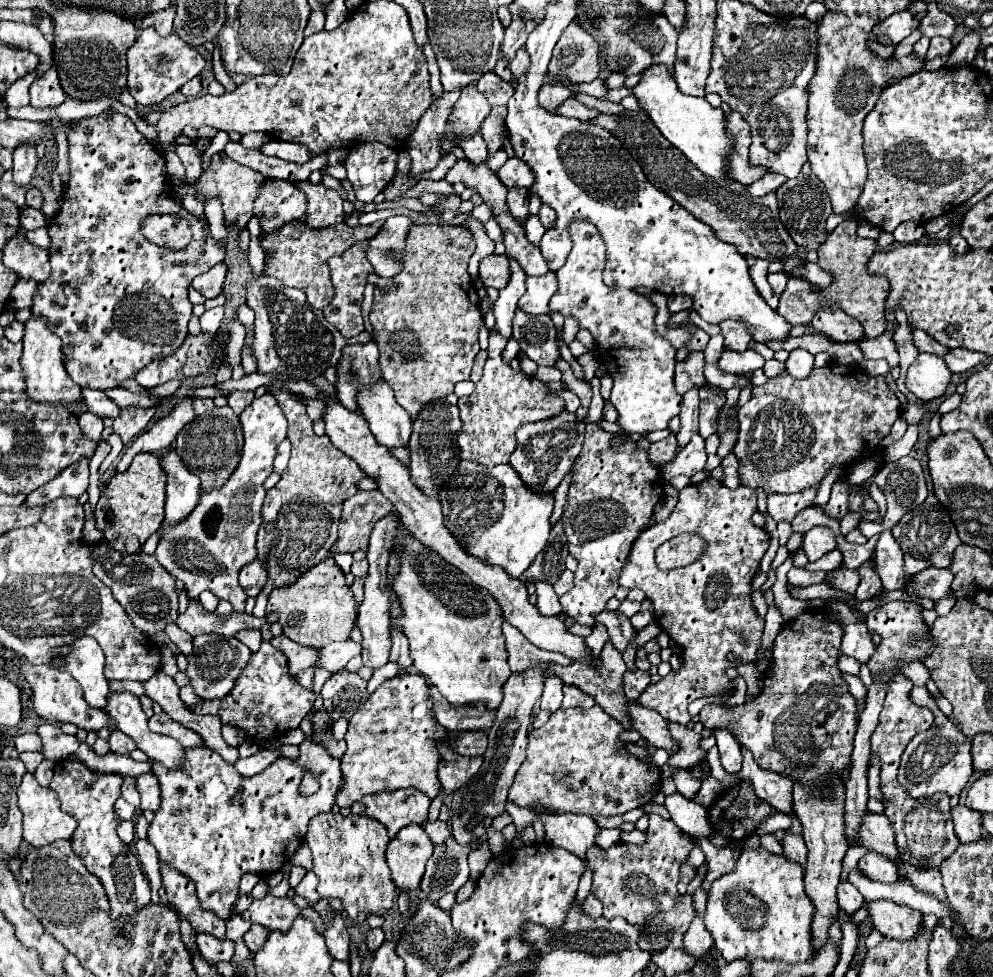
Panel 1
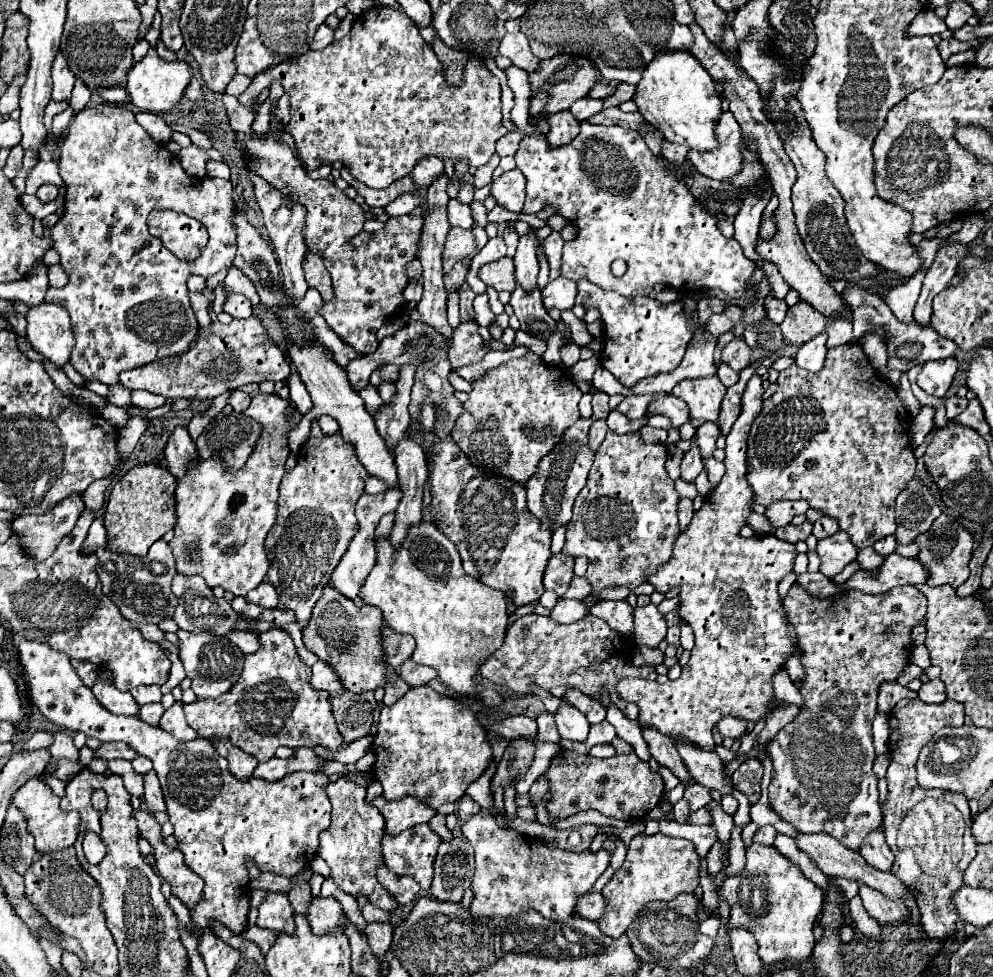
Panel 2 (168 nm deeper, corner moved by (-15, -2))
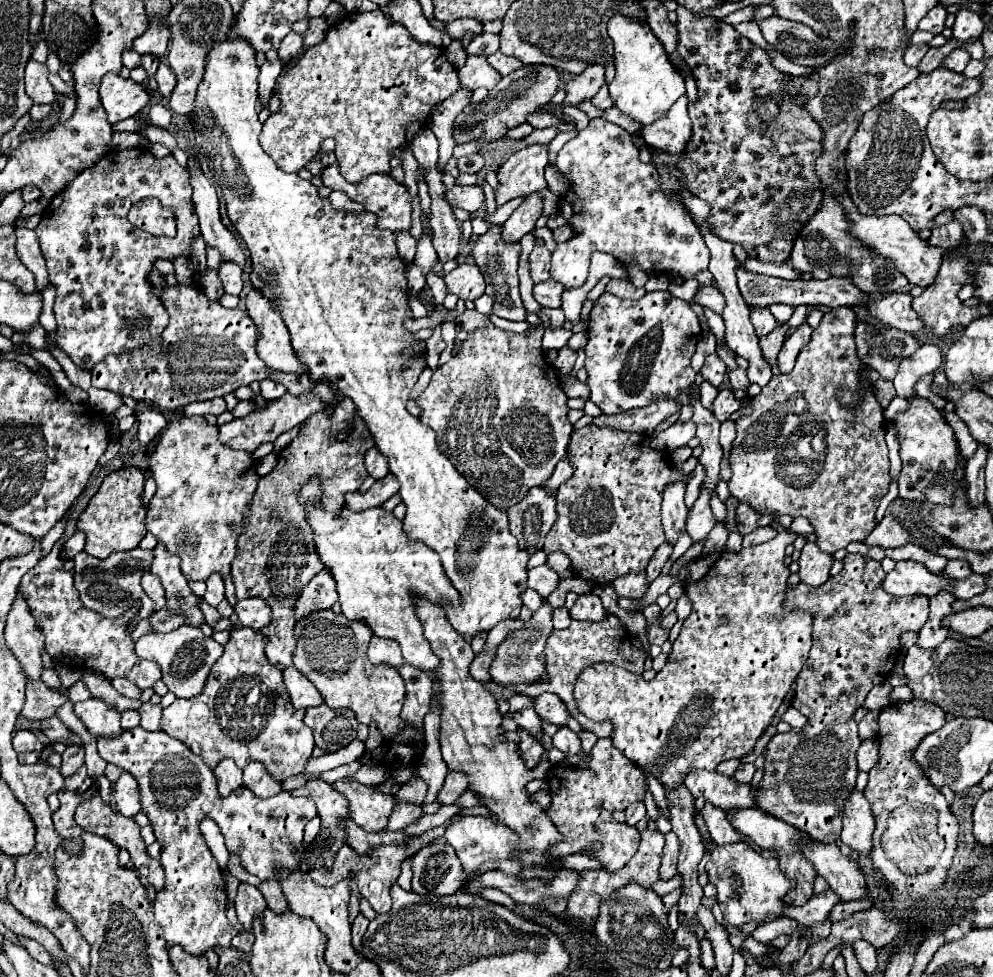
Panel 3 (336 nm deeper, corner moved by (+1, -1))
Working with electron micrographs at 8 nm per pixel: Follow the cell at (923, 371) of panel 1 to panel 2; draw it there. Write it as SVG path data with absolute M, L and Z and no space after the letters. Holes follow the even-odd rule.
M954 358L946 360L936 360L924 364L920 376L918 376L918 386L936 398L944 398L944 394L950 390L950 384L958 372L958 362Z

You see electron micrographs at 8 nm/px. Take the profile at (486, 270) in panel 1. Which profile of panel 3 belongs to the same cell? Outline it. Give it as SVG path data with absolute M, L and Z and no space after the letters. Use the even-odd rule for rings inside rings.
M462 263L454 271L446 273L442 279L446 283L448 293L454 293L462 301L466 299L474 301L476 297L484 295L484 289L486 289L484 277L474 263Z

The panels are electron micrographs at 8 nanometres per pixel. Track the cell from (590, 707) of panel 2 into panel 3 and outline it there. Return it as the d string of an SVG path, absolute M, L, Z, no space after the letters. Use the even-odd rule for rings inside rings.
M554 693L538 695L534 699L534 711L538 713L540 721L548 721L548 723L562 723L562 725L566 725L566 721L570 719L568 709L564 707L564 703Z

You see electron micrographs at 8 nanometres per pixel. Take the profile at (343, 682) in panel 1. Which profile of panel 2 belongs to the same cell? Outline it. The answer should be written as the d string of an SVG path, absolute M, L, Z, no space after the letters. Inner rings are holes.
M344 690L342 694L332 694L330 702L344 742L354 742L370 730L372 712L376 708L374 692L352 694L350 690Z

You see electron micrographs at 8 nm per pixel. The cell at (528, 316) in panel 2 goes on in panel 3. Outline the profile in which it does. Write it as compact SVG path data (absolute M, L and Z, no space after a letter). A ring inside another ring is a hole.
M490 227L484 235L478 237L470 255L472 255L474 263L480 267L480 271L484 273L486 295L490 295L494 299L494 315L508 319L508 321L524 321L526 309L524 309L520 293L518 293L518 273L516 273L522 247L520 247L520 243L508 245L508 241L504 241L500 237L500 233L502 233L502 227Z

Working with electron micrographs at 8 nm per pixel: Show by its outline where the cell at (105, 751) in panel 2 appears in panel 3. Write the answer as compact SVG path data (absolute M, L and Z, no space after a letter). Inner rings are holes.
M68 745L66 751L62 753L62 765L60 765L60 775L70 777L76 773L76 769L84 763L84 749L78 745Z

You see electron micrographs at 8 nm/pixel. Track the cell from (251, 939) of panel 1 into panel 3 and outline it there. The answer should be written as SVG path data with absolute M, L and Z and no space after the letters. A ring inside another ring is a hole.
M248 931L238 933L238 935L232 939L232 947L234 947L234 949L238 949L238 951L242 951L242 953L246 953L246 955L250 953L252 943L254 943L254 935L252 935L252 933L248 933Z

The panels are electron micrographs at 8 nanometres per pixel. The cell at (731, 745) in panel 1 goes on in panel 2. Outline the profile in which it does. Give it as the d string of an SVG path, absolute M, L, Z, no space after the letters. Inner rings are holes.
M746 758L740 768L732 774L732 784L738 788L746 798L756 804L760 800L760 780L762 780L762 764L756 758Z

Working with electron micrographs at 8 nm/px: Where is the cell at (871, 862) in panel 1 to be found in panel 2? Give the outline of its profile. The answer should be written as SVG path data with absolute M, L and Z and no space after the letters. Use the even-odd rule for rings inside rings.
M878 830L878 832L872 832L864 842L862 842L862 848L860 848L860 854L864 856L864 860L878 868L878 870L884 870L888 872L894 864L894 854L890 850L890 846L886 844L884 840L884 830Z

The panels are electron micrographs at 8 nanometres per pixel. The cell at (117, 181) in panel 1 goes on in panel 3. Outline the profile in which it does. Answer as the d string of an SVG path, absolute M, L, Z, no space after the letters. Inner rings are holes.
M138 147L126 151L114 149L100 163L76 175L76 179L50 201L40 225L36 227L36 235L40 241L42 257L46 261L50 283L56 287L54 315L58 329L54 333L54 341L78 367L92 369L106 355L118 355L122 351L146 345L152 337L158 337L168 325L166 309L162 307L158 297L150 293L152 285L148 281L148 271L154 267L152 263L156 259L174 259L180 255L188 257L192 239L200 235L198 217L192 205L188 171L178 165L172 155L166 159L156 159L146 149ZM146 197L156 197L162 205L176 209L178 235L174 239L158 239L130 225L130 221L126 219L128 211L134 203Z

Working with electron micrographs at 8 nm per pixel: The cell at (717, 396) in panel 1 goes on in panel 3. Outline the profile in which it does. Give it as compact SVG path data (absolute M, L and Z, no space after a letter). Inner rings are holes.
M724 389L718 393L716 401L714 401L714 417L718 421L726 421L734 411L742 409L746 403L744 401L738 401L730 389Z

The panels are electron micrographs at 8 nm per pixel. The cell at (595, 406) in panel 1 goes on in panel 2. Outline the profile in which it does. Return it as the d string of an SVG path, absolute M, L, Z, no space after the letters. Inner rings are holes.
M604 418L592 422L592 426L590 426L590 448L592 450L596 450L600 446L600 442L606 436L606 432L608 432L608 426L606 426L606 420Z

